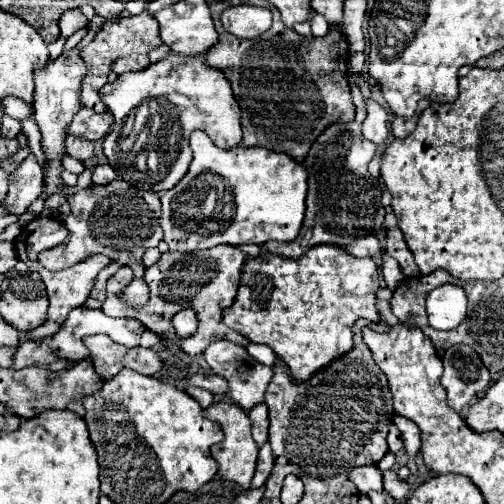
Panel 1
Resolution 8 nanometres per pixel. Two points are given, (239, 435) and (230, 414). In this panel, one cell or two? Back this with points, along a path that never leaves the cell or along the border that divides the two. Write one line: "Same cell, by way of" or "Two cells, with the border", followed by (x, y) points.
Same cell, by way of (230, 426)

